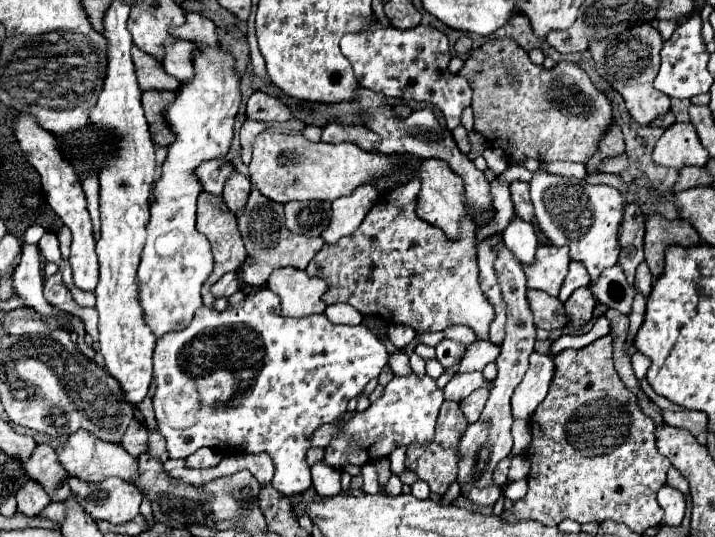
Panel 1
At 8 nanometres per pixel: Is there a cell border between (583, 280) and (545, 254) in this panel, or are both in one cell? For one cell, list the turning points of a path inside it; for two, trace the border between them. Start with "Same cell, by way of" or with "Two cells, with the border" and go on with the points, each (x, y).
Two cells, with the border (558, 298), (560, 289), (564, 284), (564, 279), (566, 279), (566, 275), (568, 274), (569, 264), (571, 260)

